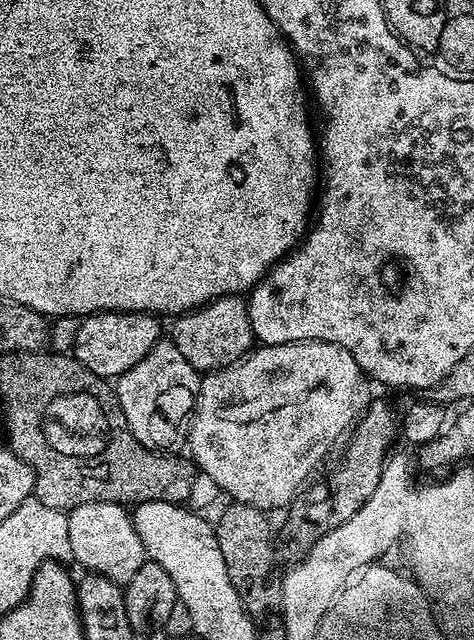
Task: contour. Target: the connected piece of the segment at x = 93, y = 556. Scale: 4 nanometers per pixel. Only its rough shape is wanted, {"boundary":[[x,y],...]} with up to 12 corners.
{"boundary":[[128,506],[68,512],[73,559],[122,585],[147,561]]}

